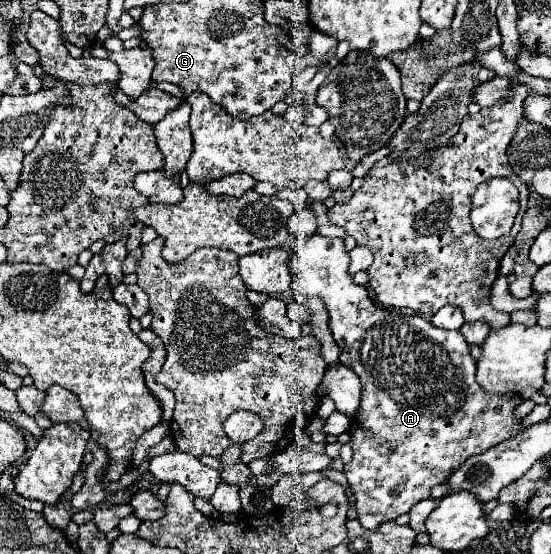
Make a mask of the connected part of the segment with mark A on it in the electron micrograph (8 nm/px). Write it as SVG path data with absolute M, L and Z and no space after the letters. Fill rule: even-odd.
M311 235L311 237L305 237L303 239L305 243L297 249L293 249L289 253L289 267L291 267L291 273L293 273L293 291L301 293L301 295L315 295L315 297L321 297L327 305L327 311L329 311L329 327L333 331L333 339L337 341L341 353L339 353L339 361L347 367L351 367L359 379L361 379L361 385L363 385L363 401L361 401L361 409L359 413L351 419L351 429L349 429L349 435L353 439L351 447L353 447L353 459L349 465L345 465L345 477L349 481L349 487L351 487L351 493L355 497L355 507L357 507L357 515L359 515L359 523L365 527L365 529L377 529L381 523L385 521L391 521L395 517L399 517L401 513L409 513L409 509L417 503L417 501L423 501L423 499L429 499L429 493L435 485L441 485L441 483L447 483L451 473L455 469L459 469L459 465L463 465L469 457L481 454L495 445L499 445L503 439L507 437L513 437L517 433L523 431L521 427L521 421L513 419L513 409L517 407L517 395L515 393L505 393L505 395L493 395L493 393L487 393L481 385L475 385L475 359L471 357L469 353L469 345L467 341L463 339L463 335L459 331L445 331L445 329L439 329L435 325L431 325L427 319L423 319L421 315L417 313L393 313L391 309L385 309L385 307L379 307L371 301L367 289L363 285L355 285L351 281L351 275L347 273L347 267L349 267L349 255L345 251L345 245L343 245L343 239L331 239L331 237L323 237L323 235Z

